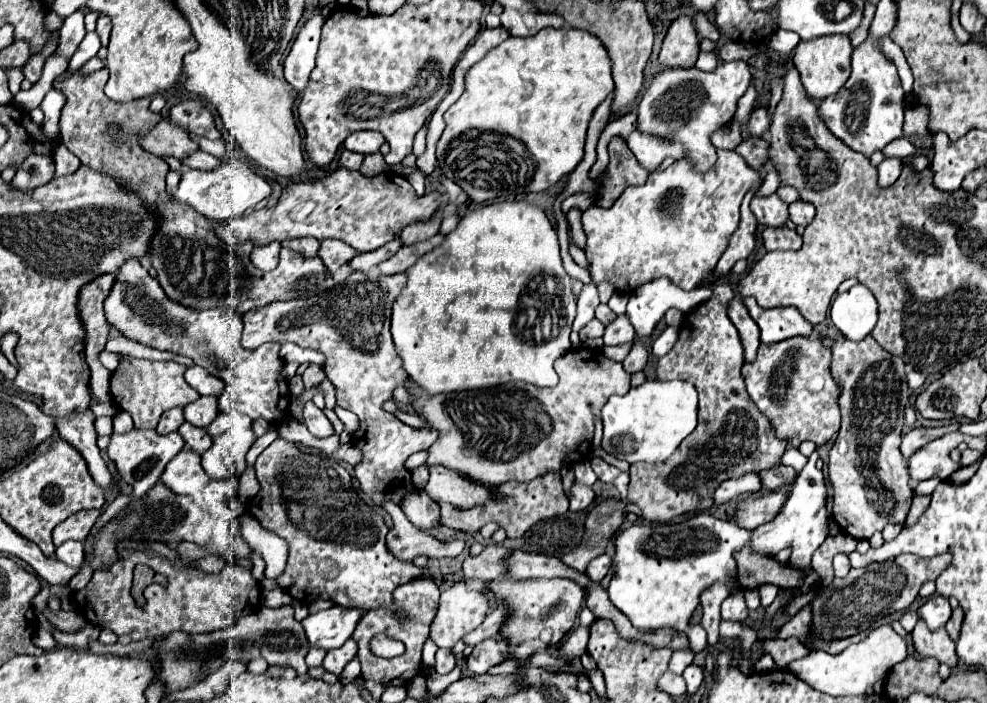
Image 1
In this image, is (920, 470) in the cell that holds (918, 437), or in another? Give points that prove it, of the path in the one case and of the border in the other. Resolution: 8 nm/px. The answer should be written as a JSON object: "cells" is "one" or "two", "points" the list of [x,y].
{"cells":"two","points":[[907,462],[925,444],[929,444],[929,442],[942,438],[947,434],[960,431]]}

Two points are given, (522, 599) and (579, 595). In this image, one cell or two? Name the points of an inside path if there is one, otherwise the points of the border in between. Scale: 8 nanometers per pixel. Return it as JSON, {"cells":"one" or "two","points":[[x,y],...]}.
{"cells":"one","points":[[563,584]]}

